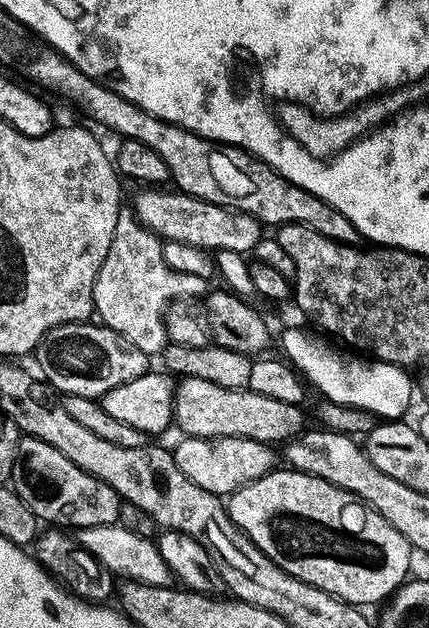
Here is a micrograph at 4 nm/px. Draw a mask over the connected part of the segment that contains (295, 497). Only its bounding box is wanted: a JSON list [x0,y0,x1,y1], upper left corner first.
[227,471,413,607]

